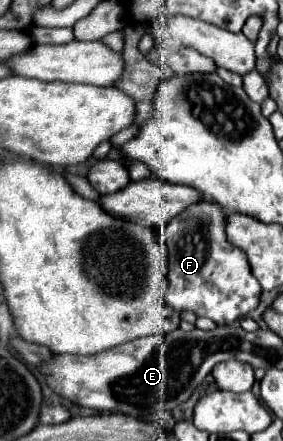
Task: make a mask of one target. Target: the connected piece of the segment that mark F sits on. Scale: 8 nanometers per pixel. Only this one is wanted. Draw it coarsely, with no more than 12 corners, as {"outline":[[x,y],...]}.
{"outline":[[213,202],[169,222],[169,306],[233,324],[259,304]]}

